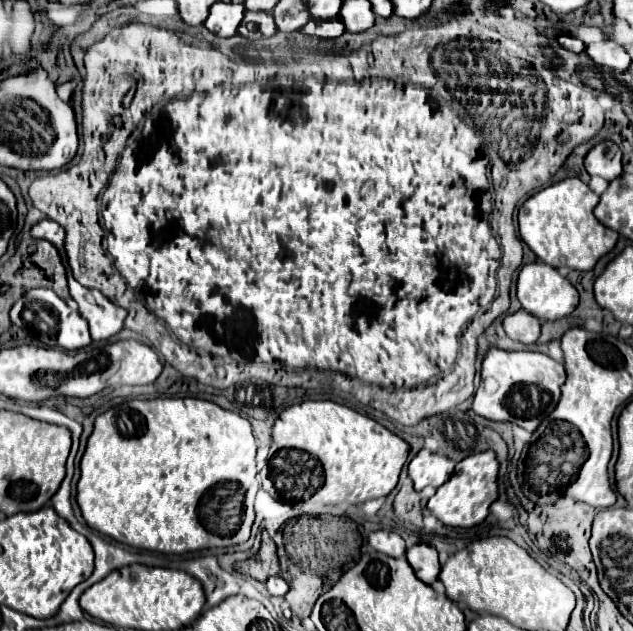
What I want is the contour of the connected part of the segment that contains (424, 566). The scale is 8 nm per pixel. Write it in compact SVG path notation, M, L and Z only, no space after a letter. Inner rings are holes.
M425 543L413 545L411 549L407 549L407 561L413 567L415 575L423 583L431 585L433 581L437 581L441 565L439 565L439 559L437 559L437 551L431 545L425 545Z

